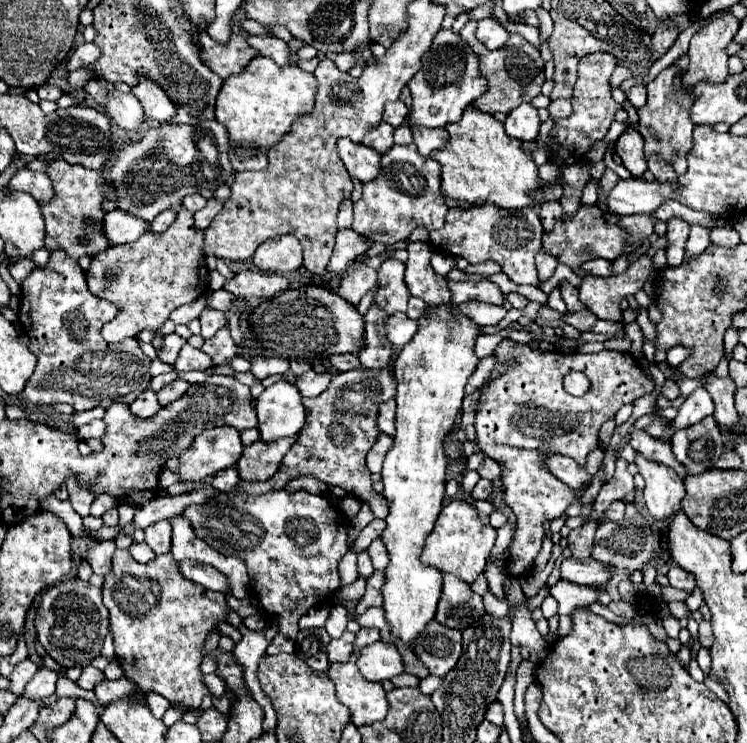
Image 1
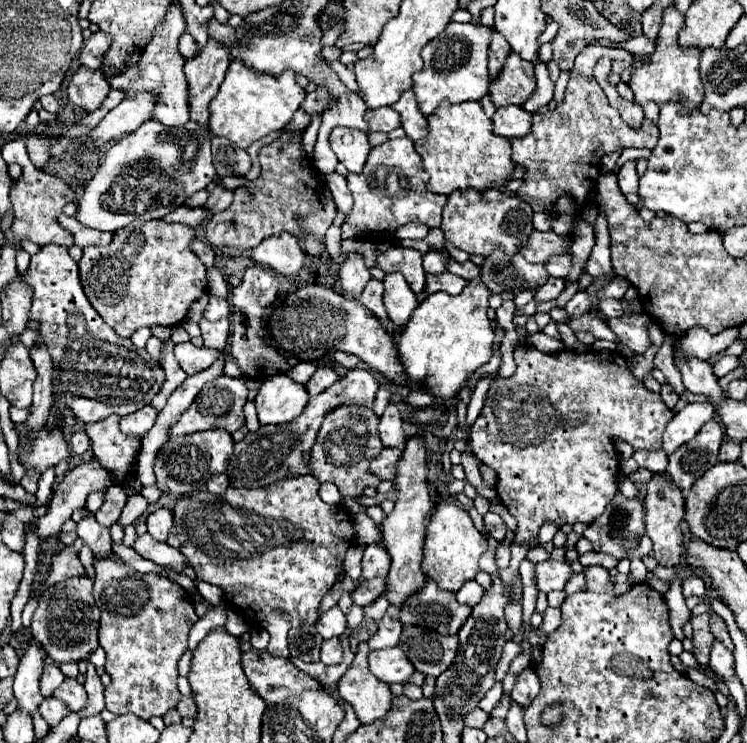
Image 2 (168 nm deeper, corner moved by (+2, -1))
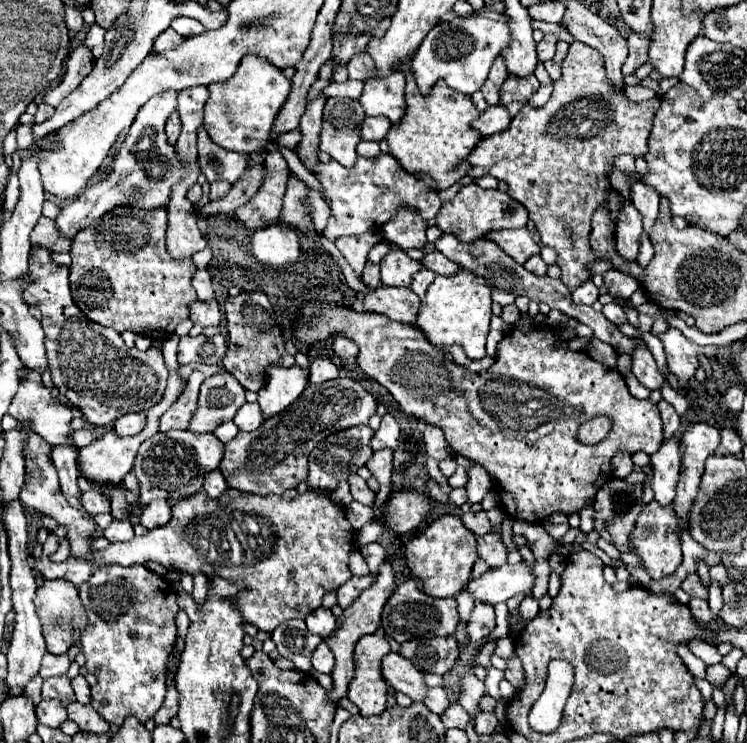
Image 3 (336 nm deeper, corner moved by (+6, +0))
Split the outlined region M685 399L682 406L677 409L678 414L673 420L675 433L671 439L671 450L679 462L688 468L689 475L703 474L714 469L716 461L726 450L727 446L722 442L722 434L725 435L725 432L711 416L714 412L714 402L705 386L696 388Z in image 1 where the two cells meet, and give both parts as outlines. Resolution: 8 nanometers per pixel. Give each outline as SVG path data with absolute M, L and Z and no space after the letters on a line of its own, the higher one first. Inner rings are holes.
M705 386L696 388L680 406L677 416L674 418L673 427L675 431L685 429L702 421L706 416L711 416L714 412L714 402Z
M706 416L694 425L675 431L671 450L688 468L689 475L703 474L714 469L716 461L727 448L722 442L722 434L725 432L715 418Z

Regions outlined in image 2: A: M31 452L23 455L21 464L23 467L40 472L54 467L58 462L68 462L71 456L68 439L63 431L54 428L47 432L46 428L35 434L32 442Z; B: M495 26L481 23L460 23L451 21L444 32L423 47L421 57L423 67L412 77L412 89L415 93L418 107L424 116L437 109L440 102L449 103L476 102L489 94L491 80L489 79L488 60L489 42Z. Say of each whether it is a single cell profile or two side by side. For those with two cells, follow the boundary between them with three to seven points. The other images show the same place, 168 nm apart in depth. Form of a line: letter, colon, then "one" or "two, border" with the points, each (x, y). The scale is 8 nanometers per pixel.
A: one
B: one

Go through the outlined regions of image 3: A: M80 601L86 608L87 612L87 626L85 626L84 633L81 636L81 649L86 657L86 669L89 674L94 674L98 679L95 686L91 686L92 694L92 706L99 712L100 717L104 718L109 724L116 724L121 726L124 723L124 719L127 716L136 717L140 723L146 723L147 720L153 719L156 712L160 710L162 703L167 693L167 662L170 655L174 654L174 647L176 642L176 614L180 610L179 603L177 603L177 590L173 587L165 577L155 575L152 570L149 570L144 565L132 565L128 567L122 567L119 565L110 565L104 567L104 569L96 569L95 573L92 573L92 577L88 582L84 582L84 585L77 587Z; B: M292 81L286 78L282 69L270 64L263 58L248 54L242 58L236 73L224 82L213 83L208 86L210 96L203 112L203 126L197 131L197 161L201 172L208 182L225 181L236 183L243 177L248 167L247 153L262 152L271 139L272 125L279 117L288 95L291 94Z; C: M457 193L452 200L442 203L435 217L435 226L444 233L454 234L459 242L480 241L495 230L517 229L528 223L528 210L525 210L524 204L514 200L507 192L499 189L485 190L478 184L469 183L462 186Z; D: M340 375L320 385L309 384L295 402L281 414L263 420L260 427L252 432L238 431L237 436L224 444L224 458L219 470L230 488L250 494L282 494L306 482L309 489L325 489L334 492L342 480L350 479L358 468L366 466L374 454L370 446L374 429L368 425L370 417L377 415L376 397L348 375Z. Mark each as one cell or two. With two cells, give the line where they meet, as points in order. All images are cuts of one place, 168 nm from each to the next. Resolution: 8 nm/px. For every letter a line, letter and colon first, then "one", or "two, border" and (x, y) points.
A: one
B: two, border (203, 124), (205, 132), (213, 141), (226, 149), (245, 154)
C: one
D: two, border (367, 425), (365, 423), (352, 425), (325, 436), (309, 453), (307, 482)

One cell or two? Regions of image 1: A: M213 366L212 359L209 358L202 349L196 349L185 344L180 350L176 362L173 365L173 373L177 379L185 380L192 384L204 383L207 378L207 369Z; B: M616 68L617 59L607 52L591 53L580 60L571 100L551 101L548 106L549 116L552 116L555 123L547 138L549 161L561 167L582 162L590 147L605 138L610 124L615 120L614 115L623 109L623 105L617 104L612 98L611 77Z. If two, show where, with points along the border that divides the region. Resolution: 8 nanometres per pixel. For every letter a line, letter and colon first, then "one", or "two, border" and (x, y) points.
A: two, border (174, 369), (184, 372), (187, 370), (205, 371)
B: two, border (571, 100), (571, 113), (566, 117), (558, 119), (555, 123)

